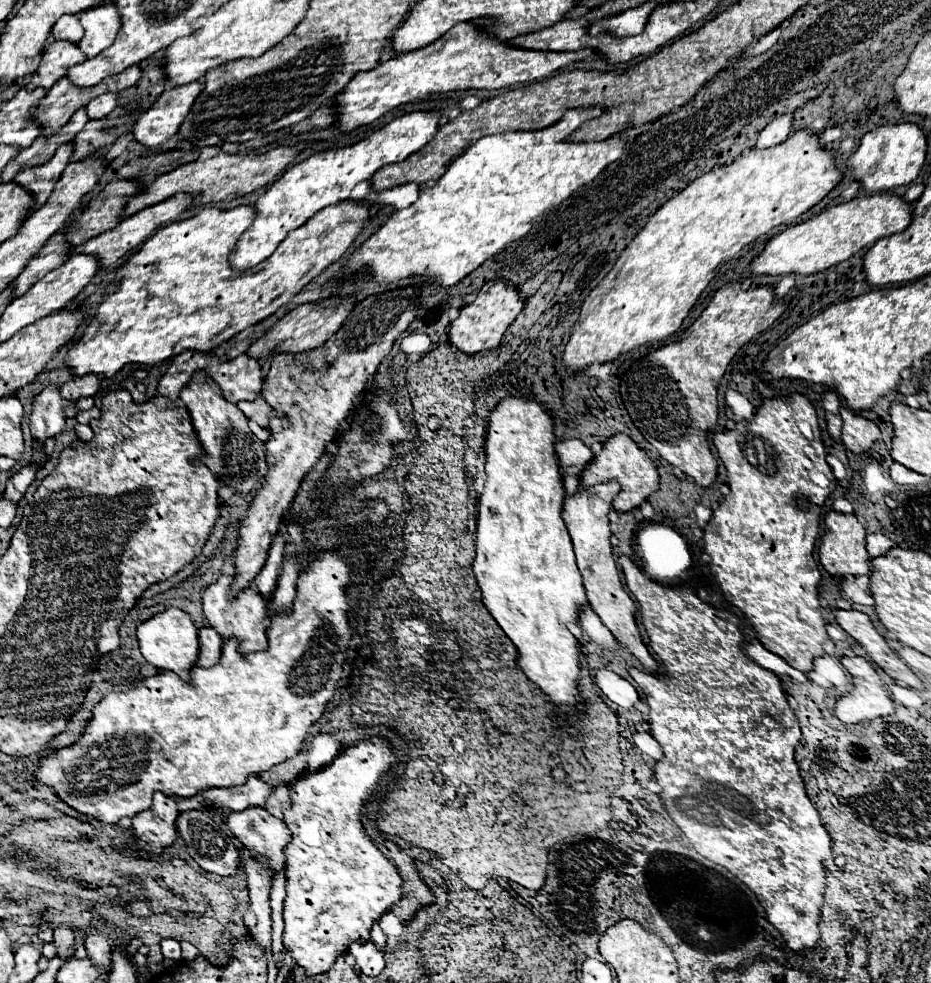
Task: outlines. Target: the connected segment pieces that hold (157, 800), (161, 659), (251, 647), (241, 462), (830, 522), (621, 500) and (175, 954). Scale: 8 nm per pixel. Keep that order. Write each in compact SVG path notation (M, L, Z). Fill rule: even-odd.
M154 792L152 806L132 818L132 834L140 840L134 844L148 852L162 852L176 840L176 818L176 802L162 792Z
M170 606L164 612L142 622L136 630L136 636L138 636L140 652L150 664L162 670L172 670L184 680L188 680L188 670L196 664L198 658L198 630L186 612Z
M220 576L216 582L212 582L204 594L202 594L202 608L204 614L210 622L210 626L222 636L222 638L238 638L242 644L242 652L254 652L254 650L264 650L268 646L266 642L266 628L270 626L268 620L268 606L266 598L260 596L254 588L246 588L238 596L230 596L230 586L232 586L232 576Z
M204 370L194 372L190 384L182 388L180 398L192 416L192 426L196 434L200 436L200 442L206 454L202 456L204 464L222 480L222 484L232 486L242 496L252 490L258 490L260 480L264 478L268 470L266 458L264 458L266 446L248 428L248 420L244 412L222 396L220 386L212 378L208 378Z
M828 512L824 516L824 534L820 538L818 546L818 558L820 564L824 566L826 572L832 576L864 576L870 574L870 556L866 552L866 532L864 526L856 520L854 514L838 514L838 512Z
M616 434L602 446L602 452L598 456L594 456L594 460L582 470L580 488L584 490L584 488L590 488L604 480L616 480L620 484L620 494L612 502L614 504L612 508L618 512L628 512L628 510L636 508L654 490L658 490L658 472L656 472L654 462L626 434Z
M164 938L160 942L160 948L162 948L162 954L164 958L170 958L170 960L180 960L180 944L172 938Z

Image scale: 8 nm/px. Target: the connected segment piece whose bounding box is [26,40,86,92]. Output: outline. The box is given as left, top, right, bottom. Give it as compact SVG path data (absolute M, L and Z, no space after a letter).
M54 40L52 44L48 44L44 48L40 66L32 74L32 80L26 84L26 90L32 92L38 86L50 90L52 84L60 76L64 76L68 68L72 68L74 64L80 64L84 60L86 60L86 56L80 52L80 48L76 44L64 42L64 40Z

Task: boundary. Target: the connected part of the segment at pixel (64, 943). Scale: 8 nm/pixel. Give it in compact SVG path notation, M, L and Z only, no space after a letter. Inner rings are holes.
M62 924L60 926L56 926L54 928L54 942L56 942L56 948L58 948L58 954L62 956L62 954L70 954L70 946L72 946L72 940L74 940L74 936L72 936L72 932L68 930L68 928L64 928Z

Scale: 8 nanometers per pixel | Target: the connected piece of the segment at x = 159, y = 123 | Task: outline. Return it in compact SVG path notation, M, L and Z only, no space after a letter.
M196 82L164 90L148 112L138 116L138 122L132 130L134 138L148 148L158 148L162 142L170 140L184 122L184 116L188 116L202 88L204 86Z

